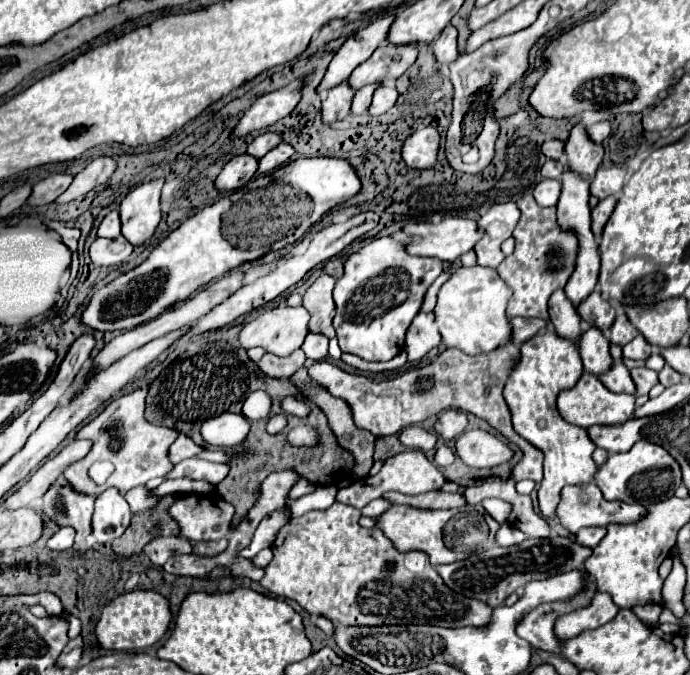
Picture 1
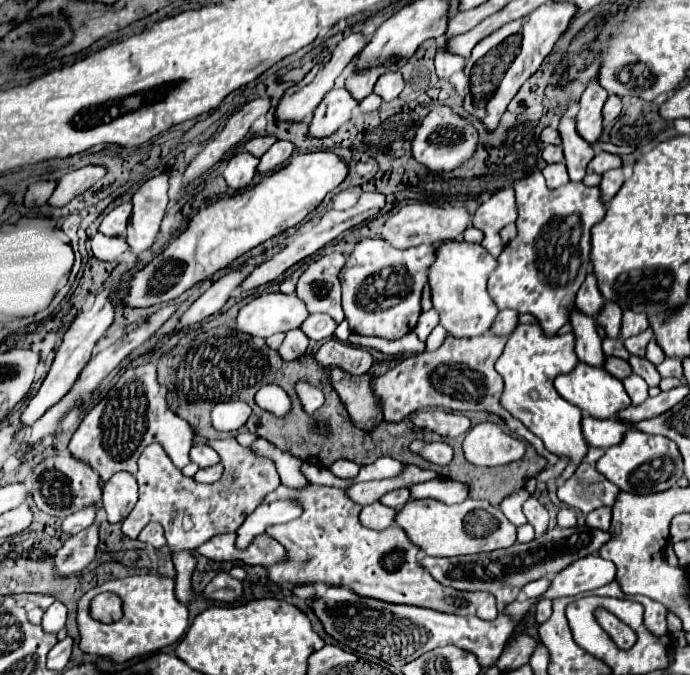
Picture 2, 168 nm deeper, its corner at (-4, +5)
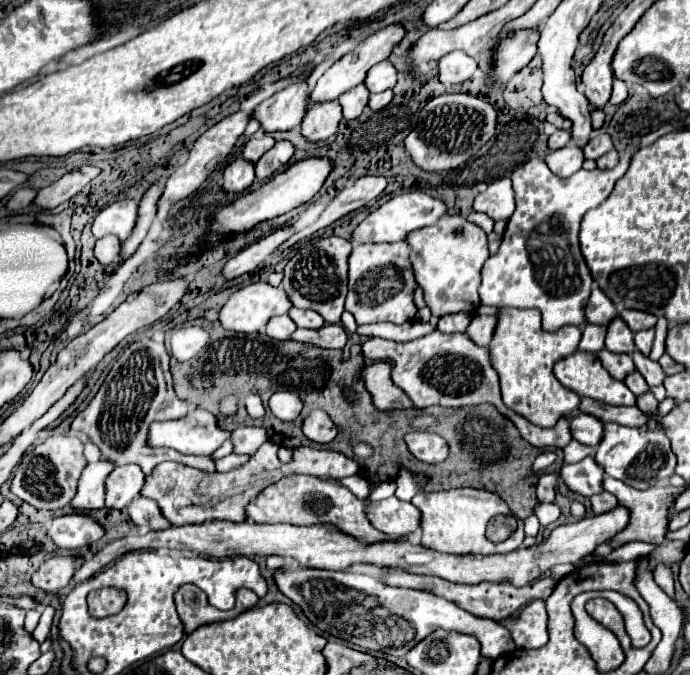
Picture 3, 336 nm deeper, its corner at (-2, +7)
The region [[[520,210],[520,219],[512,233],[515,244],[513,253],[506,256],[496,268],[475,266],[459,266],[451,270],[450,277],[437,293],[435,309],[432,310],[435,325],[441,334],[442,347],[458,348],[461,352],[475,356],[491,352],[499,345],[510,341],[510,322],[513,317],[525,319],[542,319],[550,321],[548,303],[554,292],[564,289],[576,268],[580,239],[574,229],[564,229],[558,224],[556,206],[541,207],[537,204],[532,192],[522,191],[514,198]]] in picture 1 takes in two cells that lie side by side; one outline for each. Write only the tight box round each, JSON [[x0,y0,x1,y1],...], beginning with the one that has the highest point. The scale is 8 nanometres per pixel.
[[496,191,580,322],[432,264,512,356]]

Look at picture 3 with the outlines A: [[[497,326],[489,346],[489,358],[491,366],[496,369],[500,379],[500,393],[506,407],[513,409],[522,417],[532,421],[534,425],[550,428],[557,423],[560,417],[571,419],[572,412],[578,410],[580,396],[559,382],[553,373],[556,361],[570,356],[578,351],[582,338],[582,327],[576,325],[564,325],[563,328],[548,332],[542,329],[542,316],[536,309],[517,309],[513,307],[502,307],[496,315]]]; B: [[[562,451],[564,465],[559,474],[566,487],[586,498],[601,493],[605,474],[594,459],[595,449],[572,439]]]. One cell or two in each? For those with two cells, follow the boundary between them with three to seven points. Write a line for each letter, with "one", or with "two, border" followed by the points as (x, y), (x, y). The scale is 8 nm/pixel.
A: one
B: two, border (592, 455), (585, 456), (577, 462), (564, 464)

